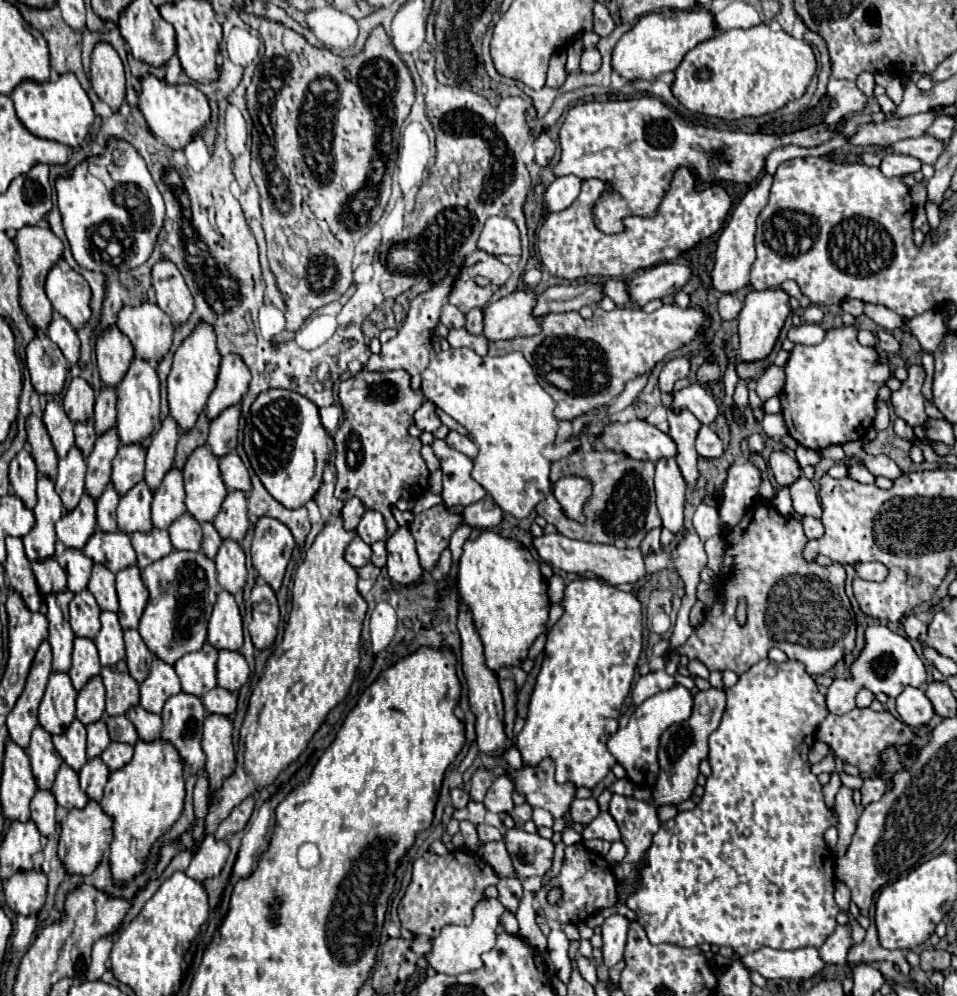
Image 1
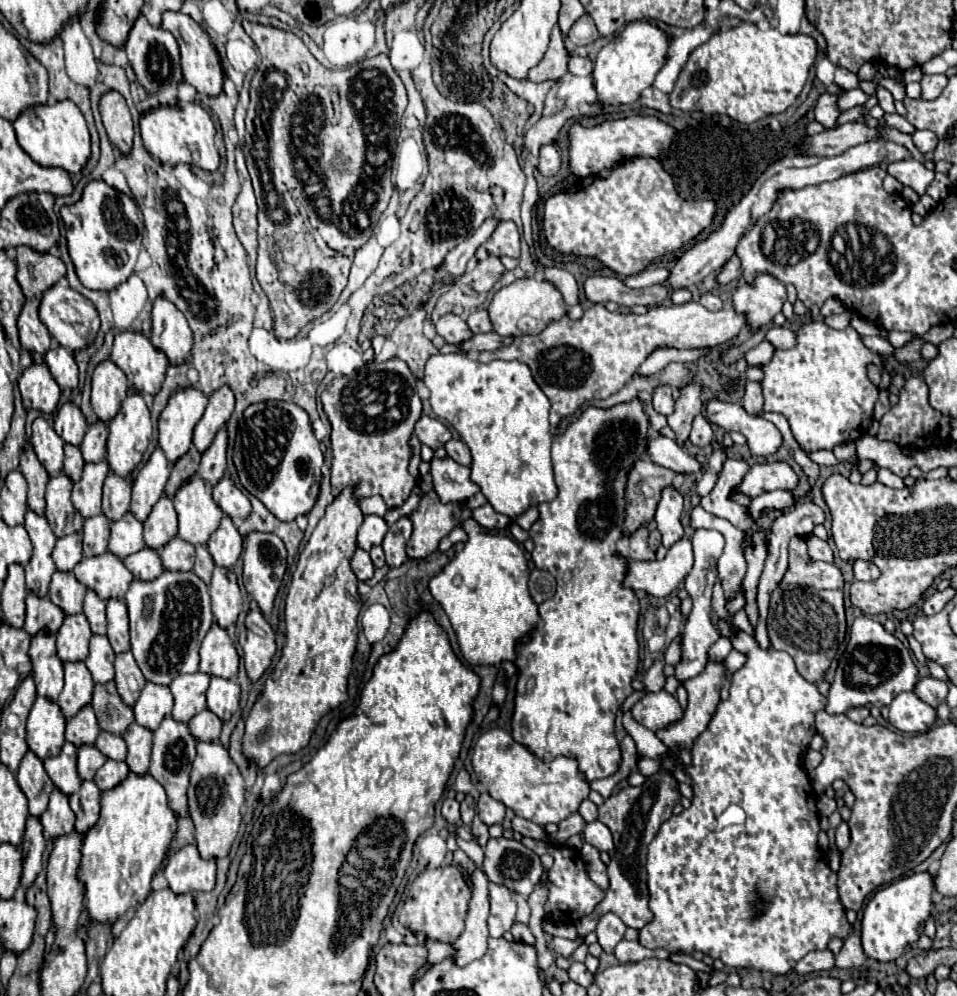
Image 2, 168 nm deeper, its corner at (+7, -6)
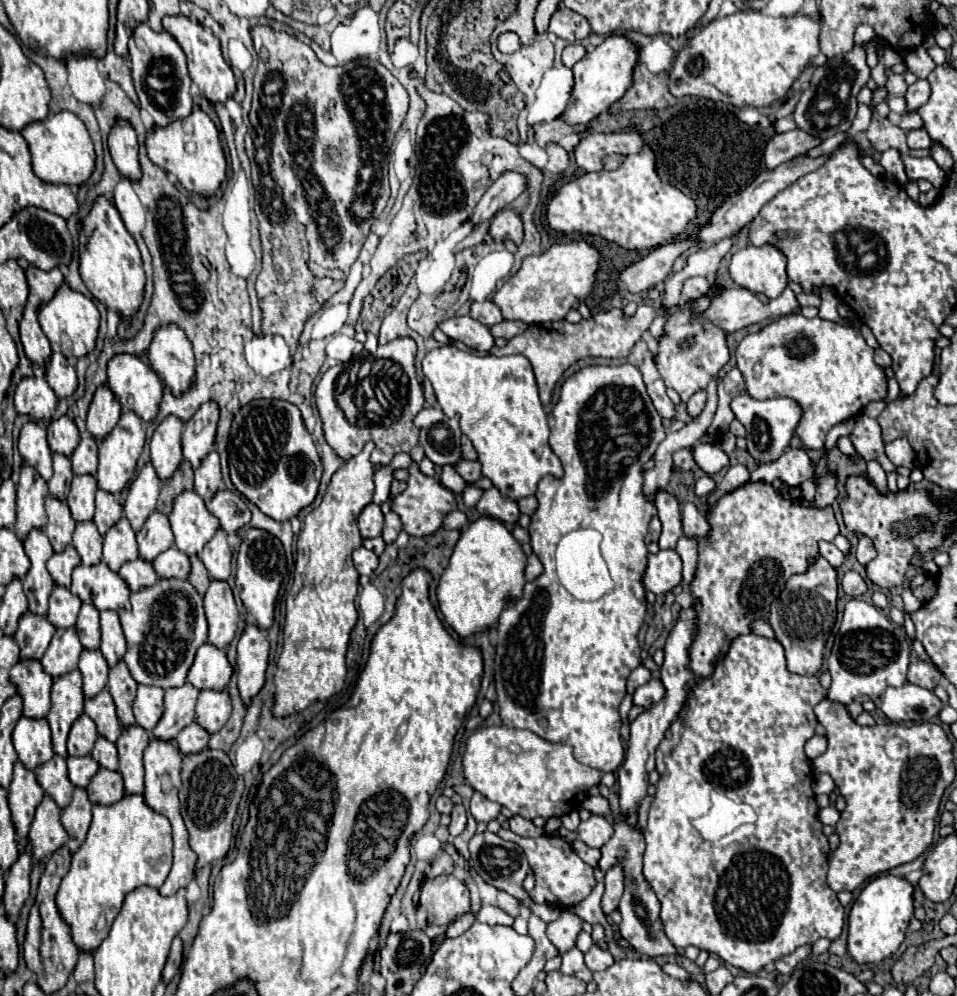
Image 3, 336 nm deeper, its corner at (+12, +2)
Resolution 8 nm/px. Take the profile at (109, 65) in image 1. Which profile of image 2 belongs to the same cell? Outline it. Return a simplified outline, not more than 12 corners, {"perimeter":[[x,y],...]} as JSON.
{"perimeter":[[105,92],[99,112],[109,140],[127,154],[133,122],[125,98]]}

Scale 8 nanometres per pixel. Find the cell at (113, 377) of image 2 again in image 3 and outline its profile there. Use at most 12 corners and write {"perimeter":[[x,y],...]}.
{"perimeter":[[108,386],[96,390],[88,432],[100,442],[118,424],[120,404]]}

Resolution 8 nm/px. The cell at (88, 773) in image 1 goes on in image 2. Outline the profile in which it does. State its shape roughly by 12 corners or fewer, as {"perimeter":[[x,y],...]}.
{"perimeter":[[93,780],[69,796],[77,816],[75,828],[85,834],[99,820],[101,790]]}

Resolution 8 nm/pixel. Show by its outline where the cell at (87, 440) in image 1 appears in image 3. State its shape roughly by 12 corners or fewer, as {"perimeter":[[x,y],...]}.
{"perimeter":[[54,454],[50,494],[62,502],[72,482],[70,458]]}

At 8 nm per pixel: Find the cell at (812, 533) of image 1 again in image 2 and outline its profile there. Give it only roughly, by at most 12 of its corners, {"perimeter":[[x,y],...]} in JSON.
{"perimeter":[[807,536],[807,552],[813,560],[833,562],[827,542]]}

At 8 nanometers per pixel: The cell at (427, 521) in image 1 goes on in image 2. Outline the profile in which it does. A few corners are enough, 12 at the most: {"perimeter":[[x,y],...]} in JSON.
{"perimeter":[[431,490],[411,512],[407,556],[433,554],[457,528],[461,504]]}

